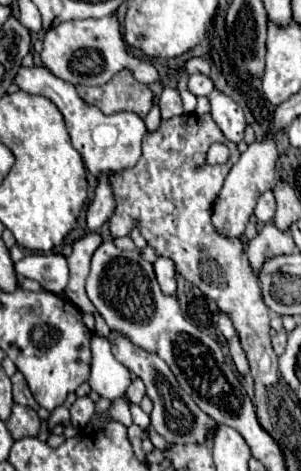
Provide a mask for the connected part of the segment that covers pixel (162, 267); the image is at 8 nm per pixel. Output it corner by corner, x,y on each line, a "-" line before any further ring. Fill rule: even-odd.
157,258
157,262
153,264
155,266
155,274
157,274
157,280
159,280
159,286
165,294
175,294
177,290
177,282
175,282
175,262
169,260
169,258

